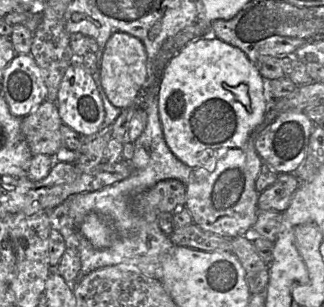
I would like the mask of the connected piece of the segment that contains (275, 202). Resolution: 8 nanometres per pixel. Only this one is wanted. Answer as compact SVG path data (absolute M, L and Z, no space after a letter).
M280 173L275 183L259 193L258 210L284 212L298 188L300 181L293 173Z

